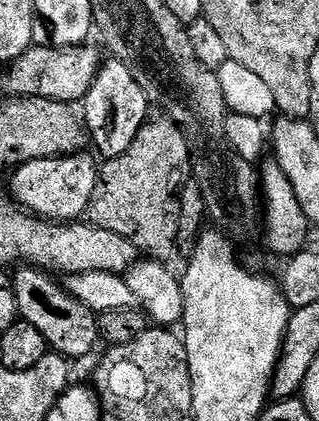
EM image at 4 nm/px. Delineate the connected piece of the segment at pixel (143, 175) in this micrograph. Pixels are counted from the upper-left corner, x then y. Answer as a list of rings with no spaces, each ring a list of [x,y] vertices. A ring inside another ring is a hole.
[[[152,118],[144,123],[142,130],[138,130],[138,138],[130,142],[130,150],[126,150],[126,154],[105,159],[99,165],[100,177],[86,216],[102,230],[114,230],[114,234],[122,234],[122,238],[135,244],[137,249],[144,251],[145,248],[148,251],[145,253],[151,259],[164,262],[169,259],[167,256],[178,248],[180,198],[192,175],[192,159],[184,131],[173,120],[159,119]]]

